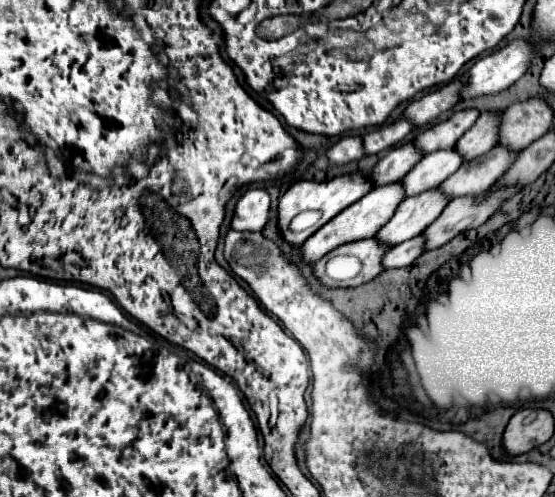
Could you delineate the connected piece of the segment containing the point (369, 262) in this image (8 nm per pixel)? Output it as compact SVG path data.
M375 237L371 239L361 239L361 241L351 241L351 243L345 243L333 251L329 251L325 257L321 257L313 267L315 267L315 275L325 283L329 285L329 277L325 277L325 263L335 257L335 255L341 255L341 253L347 253L347 255L355 255L361 259L363 263L363 269L361 273L355 277L355 279L349 279L349 281L343 281L339 283L341 287L355 287L355 285L361 285L361 283L367 283L367 281L373 281L381 271L383 271L383 255L389 251L391 247L383 245L383 241L377 241Z

